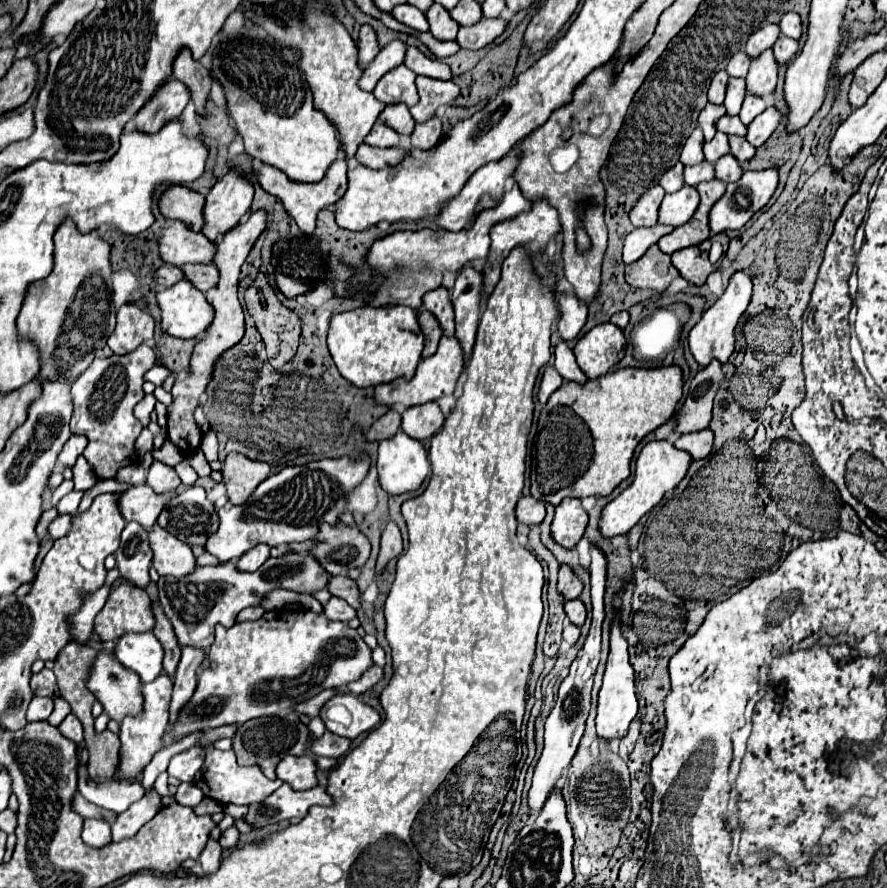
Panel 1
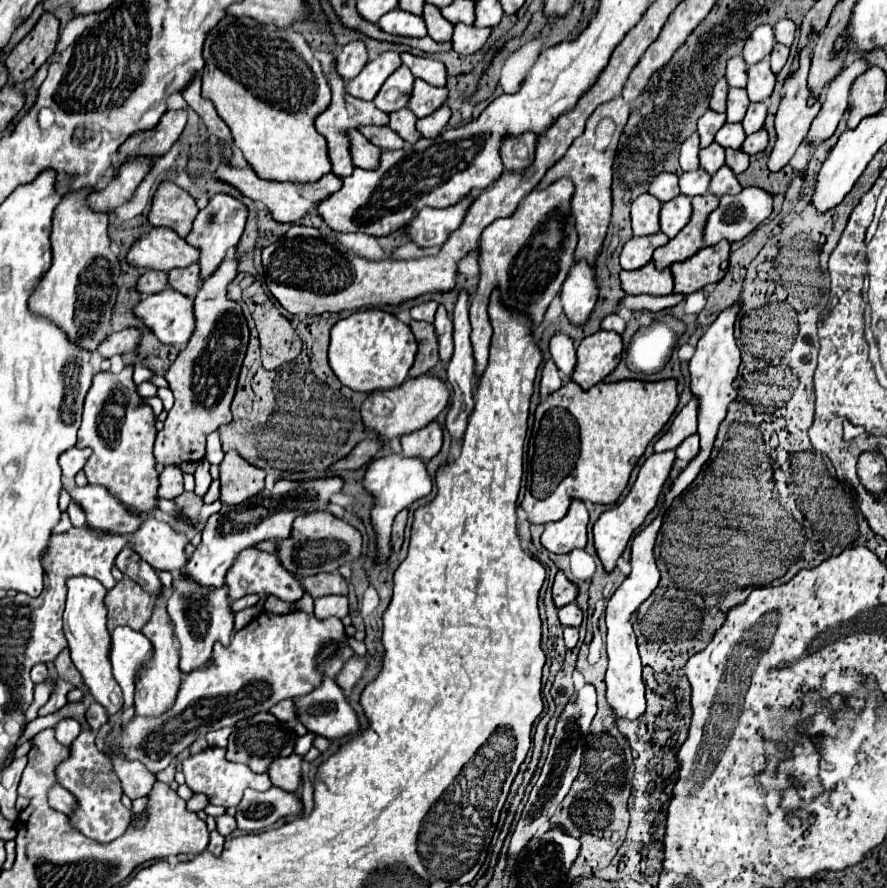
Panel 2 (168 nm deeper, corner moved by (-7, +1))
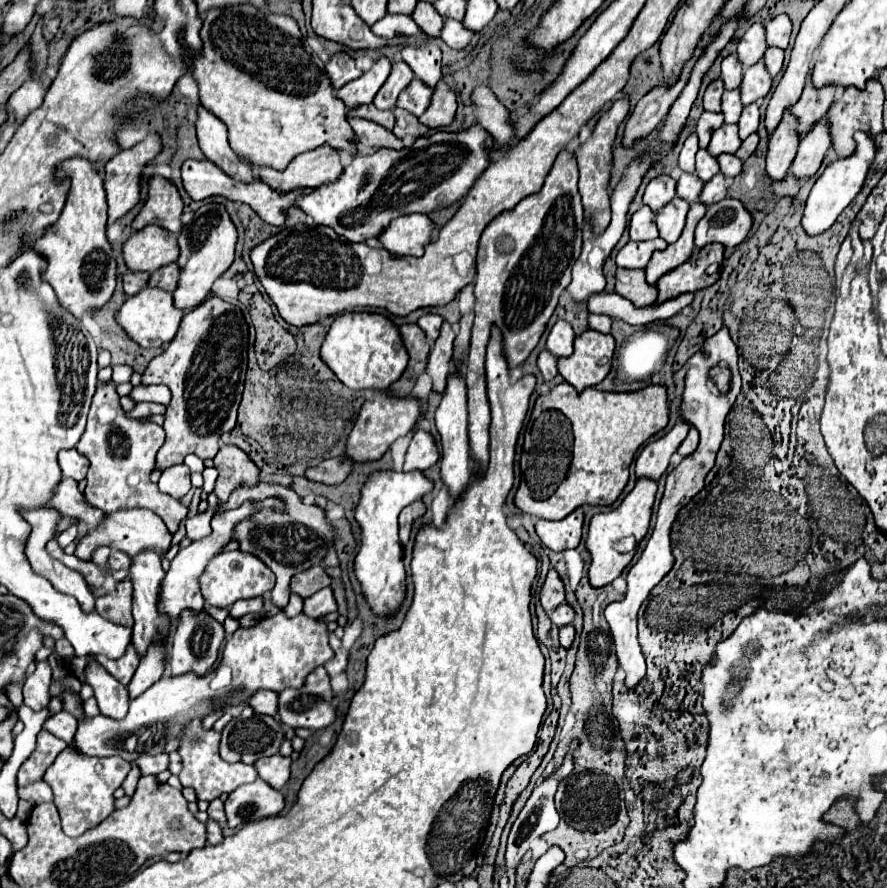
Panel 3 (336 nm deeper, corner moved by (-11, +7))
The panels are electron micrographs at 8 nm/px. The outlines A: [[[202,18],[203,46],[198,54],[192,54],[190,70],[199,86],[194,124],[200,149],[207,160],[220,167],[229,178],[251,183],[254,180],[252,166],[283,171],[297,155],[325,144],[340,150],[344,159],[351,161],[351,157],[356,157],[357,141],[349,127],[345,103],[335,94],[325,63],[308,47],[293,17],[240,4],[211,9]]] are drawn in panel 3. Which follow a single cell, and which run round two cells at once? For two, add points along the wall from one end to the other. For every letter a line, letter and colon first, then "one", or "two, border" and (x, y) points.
A: two, border (198, 103), (210, 110), (227, 127), (229, 146), (251, 166)

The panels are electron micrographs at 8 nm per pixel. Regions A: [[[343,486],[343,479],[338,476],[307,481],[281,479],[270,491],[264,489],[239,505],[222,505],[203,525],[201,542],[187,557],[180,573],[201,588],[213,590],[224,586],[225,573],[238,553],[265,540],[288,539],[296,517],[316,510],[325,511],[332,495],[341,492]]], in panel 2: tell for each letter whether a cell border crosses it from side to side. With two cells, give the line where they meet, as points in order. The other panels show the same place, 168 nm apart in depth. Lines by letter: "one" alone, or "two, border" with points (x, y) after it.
A: one

